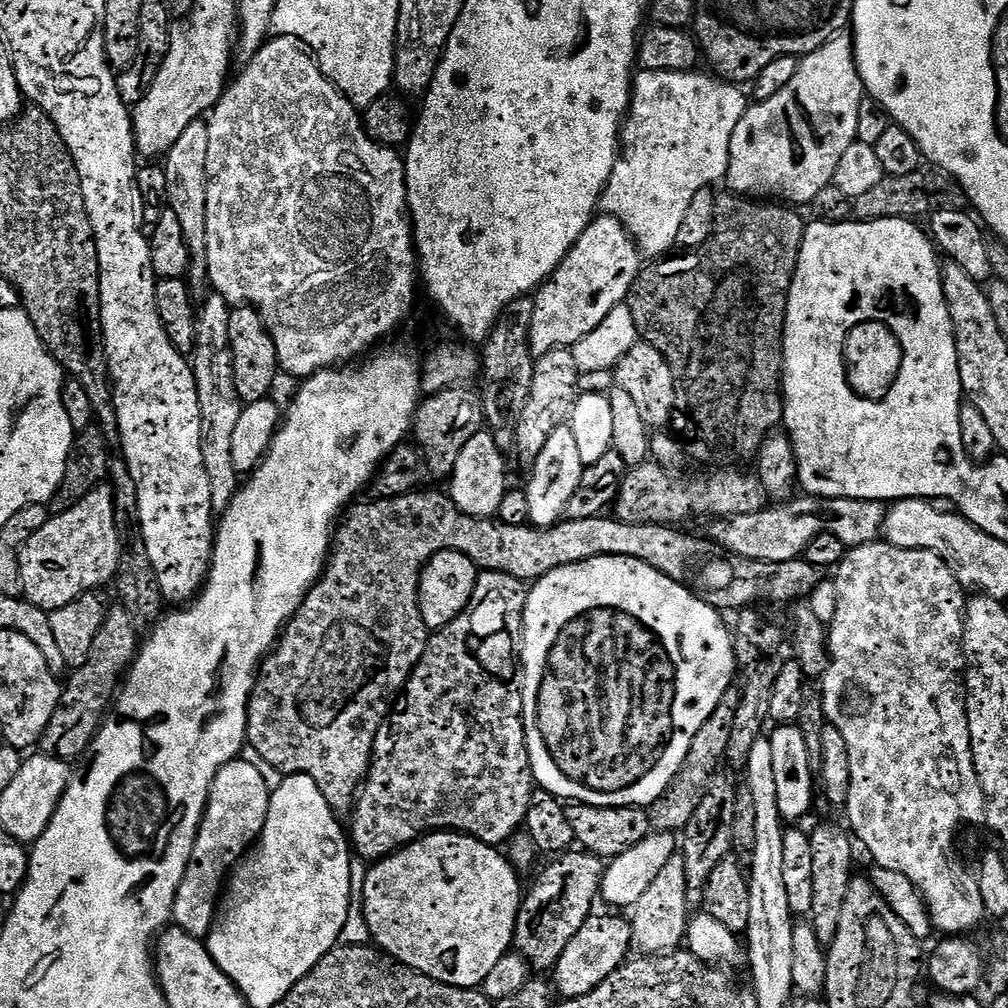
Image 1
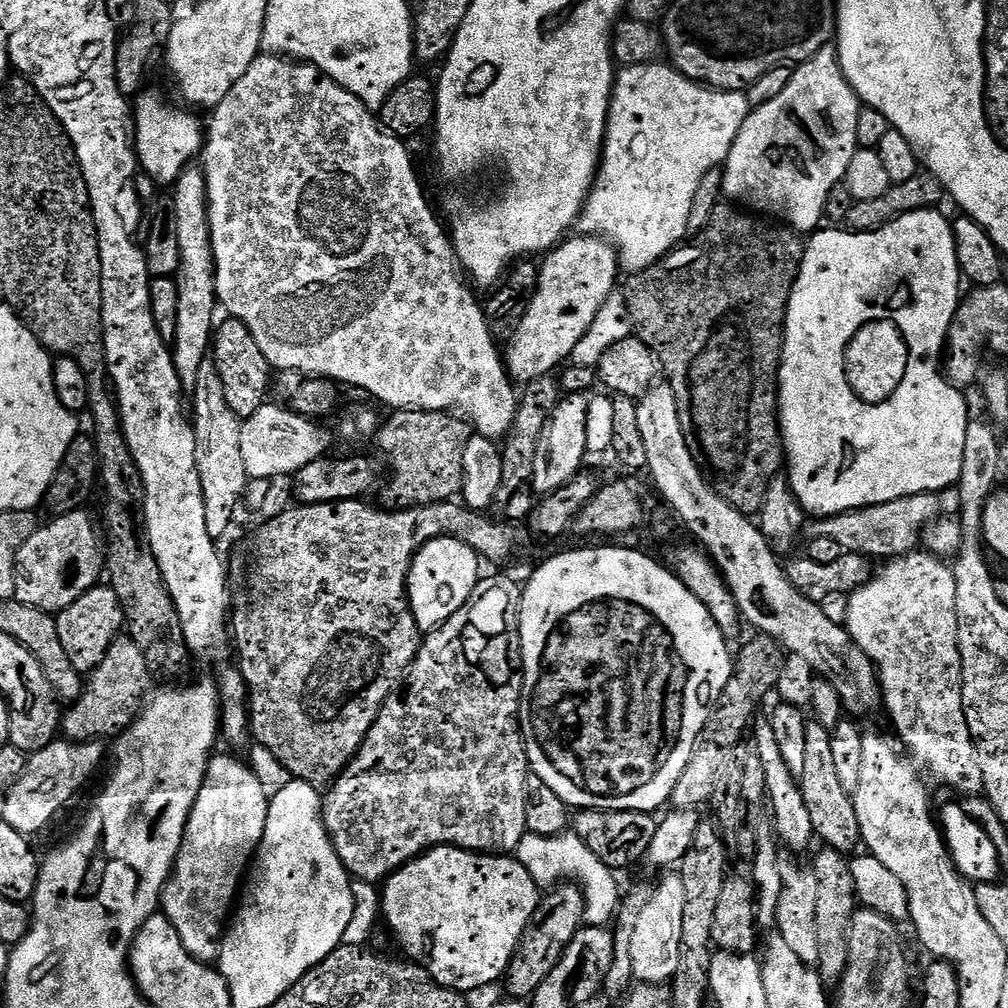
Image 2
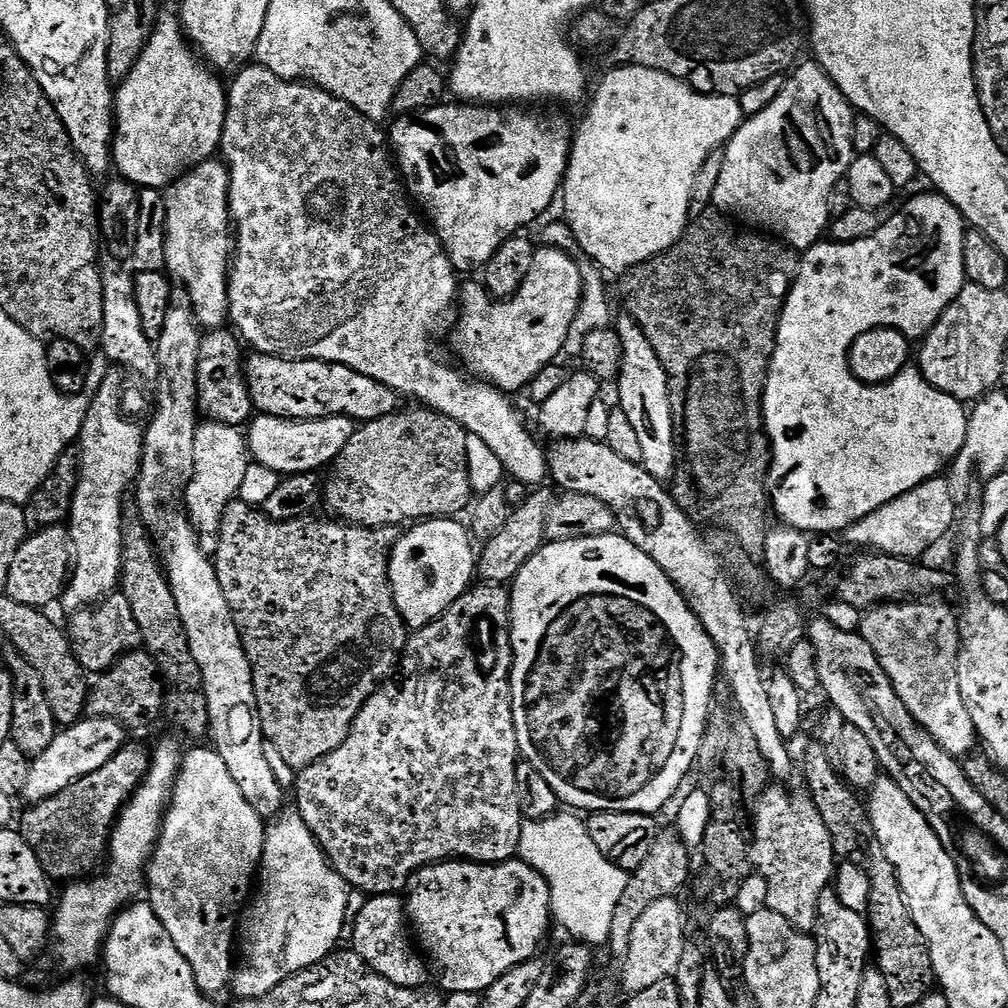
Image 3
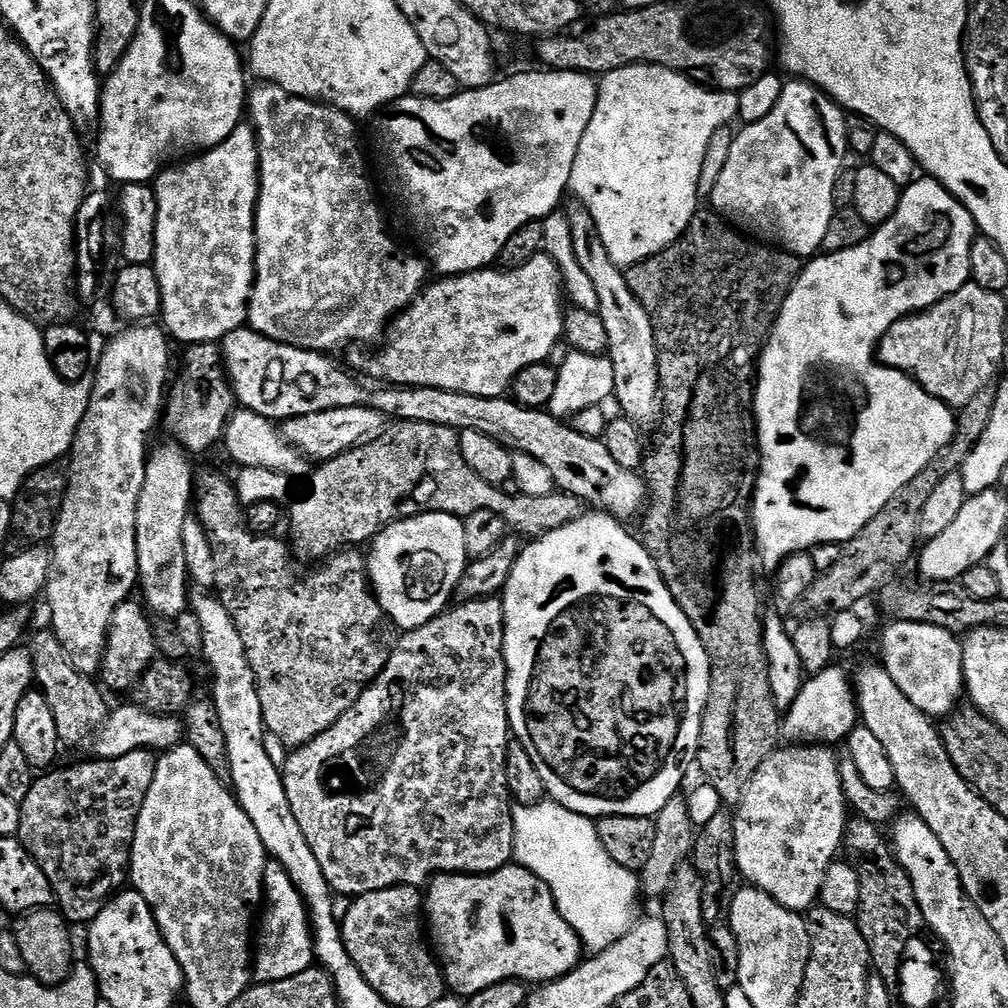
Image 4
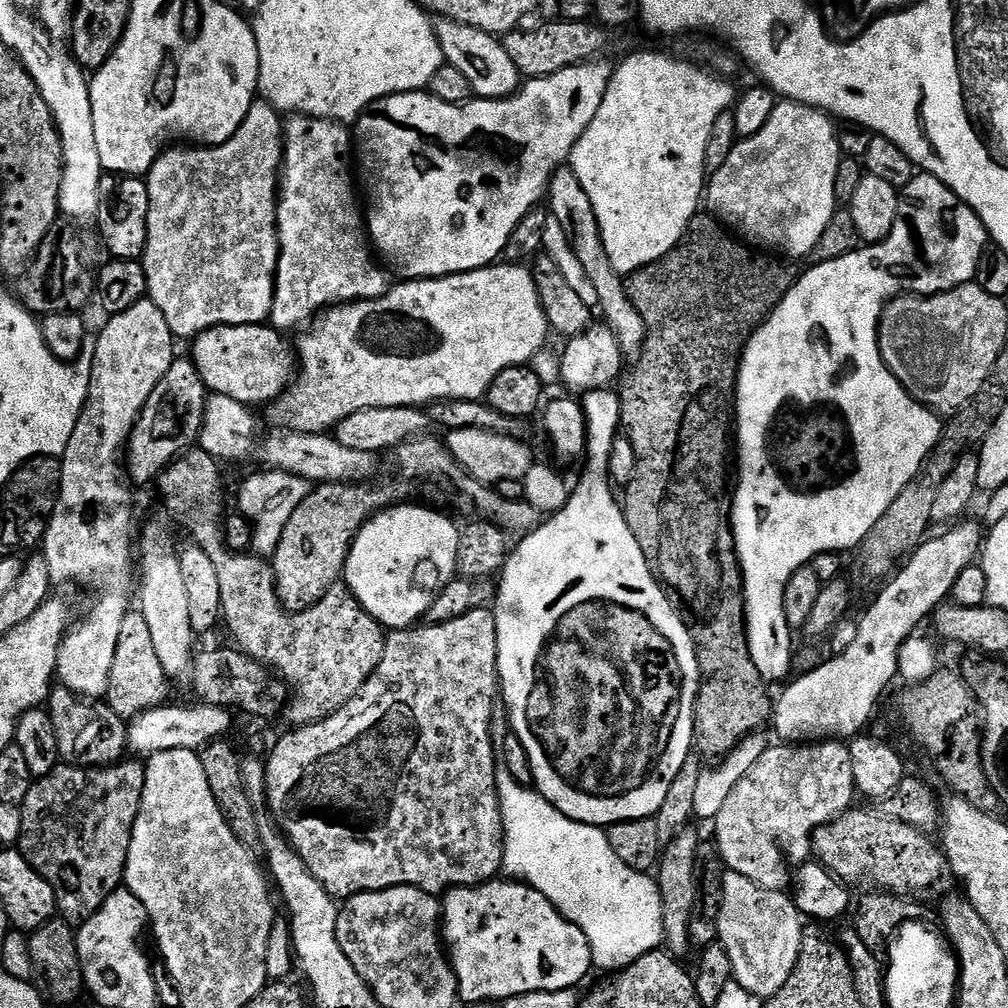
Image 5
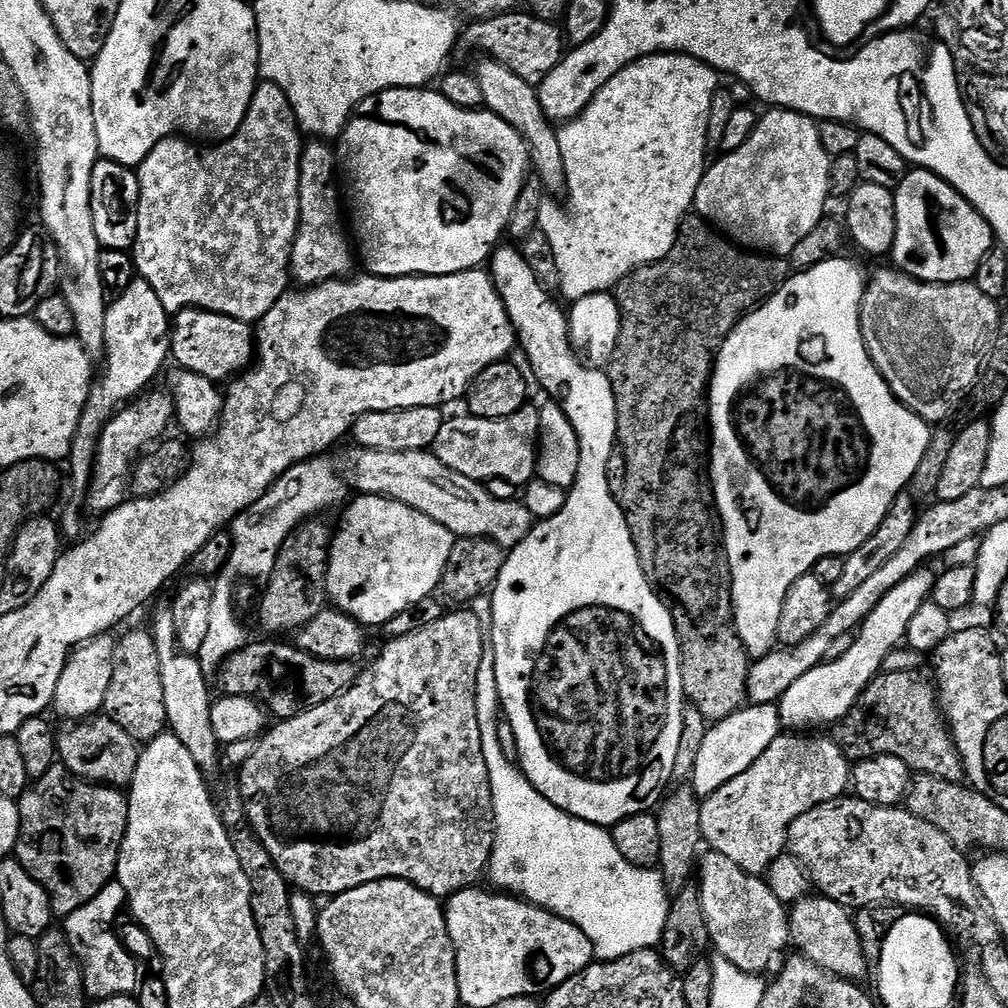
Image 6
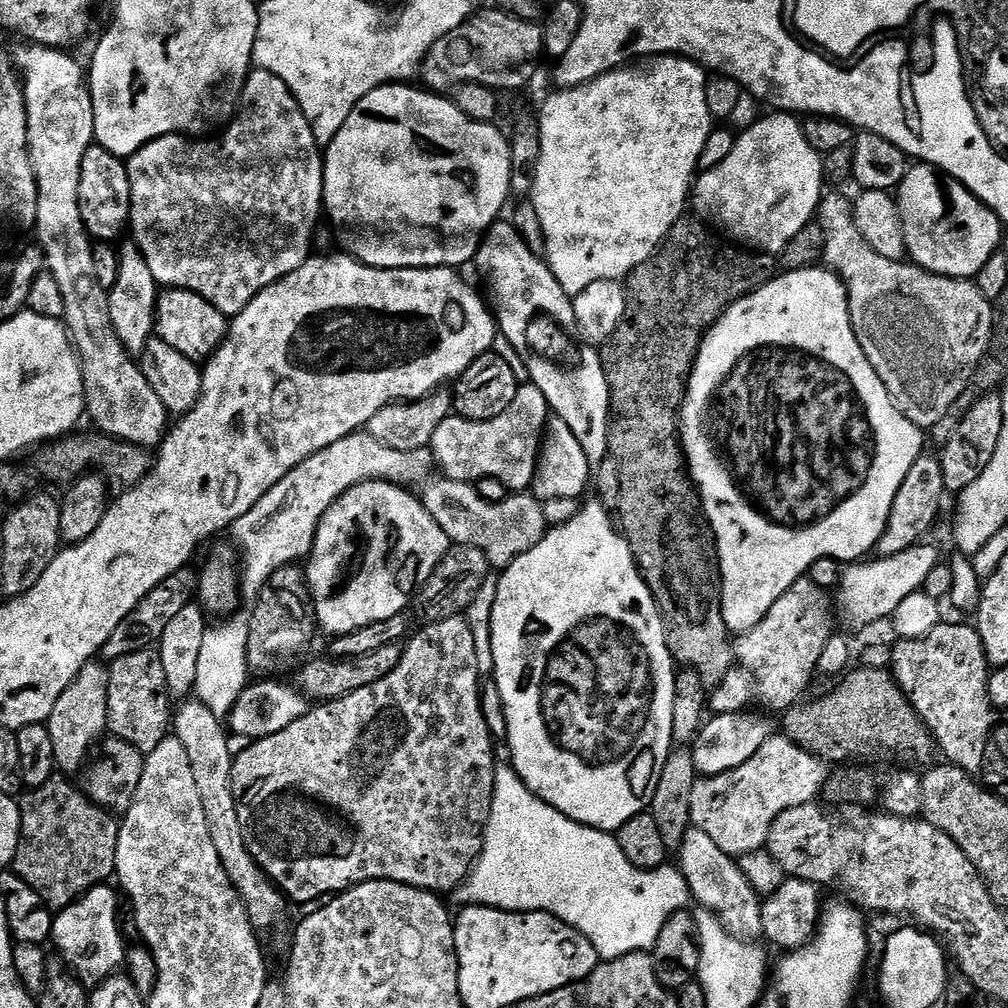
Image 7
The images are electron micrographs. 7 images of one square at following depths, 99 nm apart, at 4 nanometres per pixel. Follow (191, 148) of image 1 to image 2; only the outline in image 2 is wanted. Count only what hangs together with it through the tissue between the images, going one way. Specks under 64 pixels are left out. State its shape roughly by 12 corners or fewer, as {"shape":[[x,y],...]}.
{"shape":[[203,167],[171,192],[180,265],[170,347],[191,394],[214,339],[216,263]]}

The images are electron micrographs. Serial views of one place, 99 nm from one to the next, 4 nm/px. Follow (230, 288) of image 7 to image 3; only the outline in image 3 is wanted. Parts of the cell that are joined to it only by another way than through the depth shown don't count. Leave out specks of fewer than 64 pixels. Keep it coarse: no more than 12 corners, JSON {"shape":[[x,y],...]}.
{"shape":[[228,165],[169,184],[166,272],[201,329],[229,323]]}

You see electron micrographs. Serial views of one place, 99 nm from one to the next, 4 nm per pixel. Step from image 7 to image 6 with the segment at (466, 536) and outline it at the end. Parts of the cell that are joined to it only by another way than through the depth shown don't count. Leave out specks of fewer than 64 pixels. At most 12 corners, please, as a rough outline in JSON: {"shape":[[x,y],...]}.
{"shape":[[352,446],[342,475],[511,550],[534,517],[435,451]]}

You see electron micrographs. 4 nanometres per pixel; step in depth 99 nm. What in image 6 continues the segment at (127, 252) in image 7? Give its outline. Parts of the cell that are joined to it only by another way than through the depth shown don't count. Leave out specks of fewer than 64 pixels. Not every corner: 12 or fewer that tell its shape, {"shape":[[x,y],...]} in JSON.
{"shape":[[137,279],[111,301],[104,377],[66,464],[87,489],[106,422],[170,360],[170,314]]}

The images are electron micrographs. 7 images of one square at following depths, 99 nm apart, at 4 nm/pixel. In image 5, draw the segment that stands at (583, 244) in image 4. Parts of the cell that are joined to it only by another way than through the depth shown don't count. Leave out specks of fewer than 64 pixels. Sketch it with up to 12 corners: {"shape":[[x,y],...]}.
{"shape":[[572,167],[550,178],[546,208],[578,258],[625,358],[648,334],[606,254]]}

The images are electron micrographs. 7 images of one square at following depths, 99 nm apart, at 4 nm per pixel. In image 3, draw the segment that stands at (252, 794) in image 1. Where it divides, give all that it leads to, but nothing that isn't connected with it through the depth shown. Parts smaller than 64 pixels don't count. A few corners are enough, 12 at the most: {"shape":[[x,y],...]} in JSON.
{"shape":[[211,746],[183,753],[146,900],[227,993],[265,821]]}

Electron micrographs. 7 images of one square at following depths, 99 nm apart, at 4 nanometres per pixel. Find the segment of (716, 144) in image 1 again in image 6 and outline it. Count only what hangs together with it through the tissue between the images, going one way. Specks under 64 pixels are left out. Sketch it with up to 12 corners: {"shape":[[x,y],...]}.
{"shape":[[643,56],[559,129],[565,281],[670,254],[718,73]]}

